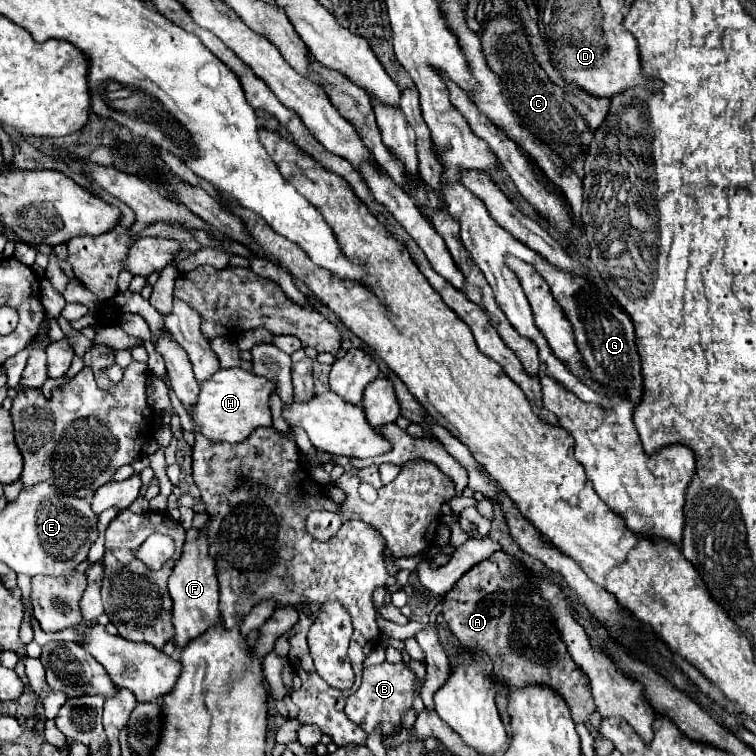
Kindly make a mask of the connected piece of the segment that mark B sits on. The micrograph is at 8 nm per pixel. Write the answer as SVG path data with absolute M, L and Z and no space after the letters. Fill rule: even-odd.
M382 662L382 664L370 666L364 670L360 688L346 700L344 712L366 734L380 732L380 734L388 736L402 726L402 716L406 714L406 710L412 708L414 696L420 694L422 684L424 684L424 678L418 680L416 674L404 666L404 662L398 662L398 664Z

